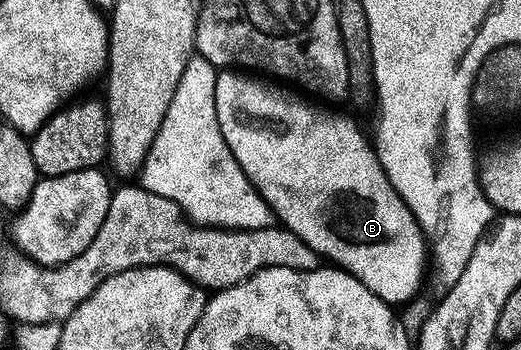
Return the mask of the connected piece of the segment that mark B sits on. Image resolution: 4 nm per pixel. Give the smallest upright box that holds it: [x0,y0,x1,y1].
[216,69,429,305]

